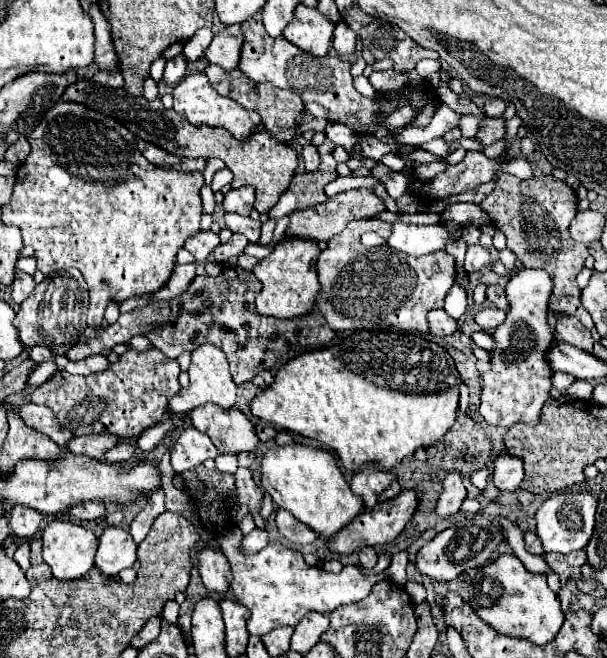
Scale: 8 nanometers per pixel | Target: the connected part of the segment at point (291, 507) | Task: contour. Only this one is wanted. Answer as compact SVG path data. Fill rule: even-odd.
M302 443L272 445L260 461L260 485L266 493L270 493L270 497L278 507L290 511L298 521L306 523L310 529L314 529L322 537L336 535L344 525L348 525L362 511L362 499L350 491L342 471L336 467L334 455L320 447L302 445Z

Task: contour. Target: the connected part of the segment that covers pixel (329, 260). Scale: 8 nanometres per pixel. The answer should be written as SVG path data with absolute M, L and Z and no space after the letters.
M380 219L352 221L340 235L330 239L328 247L320 253L316 271L322 287L320 287L316 305L334 331L396 331L396 333L426 335L428 333L426 313L430 309L444 307L444 297L456 281L456 259L448 255L444 249L416 257L416 255L394 251L388 243L380 247L364 247L360 243L362 233L366 231L374 231L386 239L390 233L388 225L390 223L384 223Z

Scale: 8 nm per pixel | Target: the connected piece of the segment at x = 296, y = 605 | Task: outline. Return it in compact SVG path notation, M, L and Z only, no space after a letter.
M232 525L224 535L216 539L232 567L234 579L230 589L236 595L238 603L250 609L252 617L248 621L248 631L250 635L258 637L282 625L296 627L296 623L300 623L300 619L310 611L332 613L340 605L362 601L370 593L374 583L388 577L386 573L366 577L354 565L346 565L340 573L326 573L320 567L306 565L302 553L290 551L282 545L266 545L262 551L254 555L244 555L238 549L242 541L242 531L238 525Z

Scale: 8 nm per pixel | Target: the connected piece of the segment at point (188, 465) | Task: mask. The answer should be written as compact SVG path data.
M186 427L172 447L172 469L176 473L188 471L202 465L206 459L216 459L218 451L208 435L196 431L196 427Z

